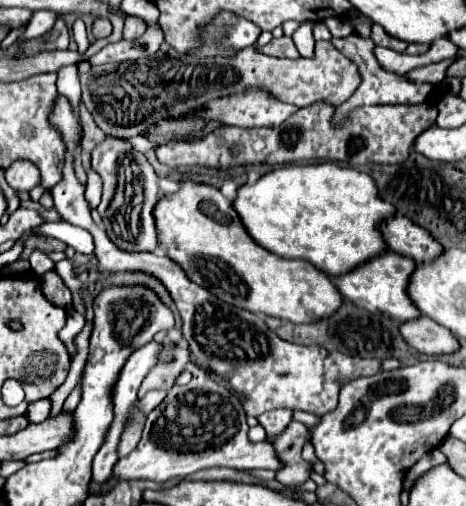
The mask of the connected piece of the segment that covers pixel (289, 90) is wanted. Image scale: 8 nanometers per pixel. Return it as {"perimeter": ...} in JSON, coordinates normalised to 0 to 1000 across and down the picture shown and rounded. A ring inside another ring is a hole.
{"perimeter":[[[350,83],[345,103],[320,119],[294,119],[294,123],[255,123],[255,126],[221,126],[200,130],[187,146],[170,150],[174,174],[178,174],[178,206],[195,221],[204,245],[230,265],[251,273],[281,273],[294,269],[294,261],[307,261],[328,245],[328,237],[341,237],[345,229],[393,229],[414,221],[414,213],[448,194],[483,190],[483,186],[509,186],[521,182],[534,170],[569,174],[586,182],[599,198],[612,198],[620,206],[633,206],[642,213],[663,209],[680,198],[706,198],[719,209],[732,209],[745,202],[758,182],[775,166],[770,134],[758,119],[736,111],[710,83],[676,83],[676,115],[637,115],[637,119],[603,119],[603,115],[577,115],[564,107],[552,107],[543,91],[509,103],[500,119],[474,119],[474,115],[431,115],[414,107],[393,107],[363,87]]]}

